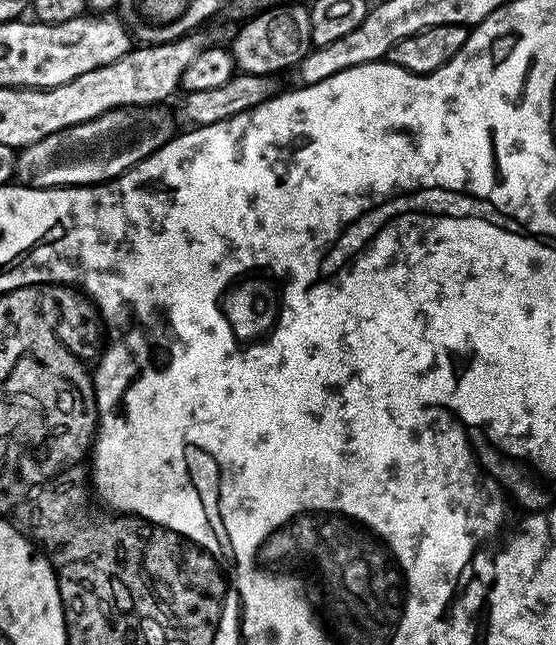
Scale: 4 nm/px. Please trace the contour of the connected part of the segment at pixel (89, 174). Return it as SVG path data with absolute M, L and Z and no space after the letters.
M102 117L90 118L90 122L82 122L78 126L66 126L66 130L58 130L30 146L19 149L16 154L14 176L19 183L26 184L29 188L66 188L86 184L102 184L105 180L112 180L123 172L127 172L145 156L154 154L157 149L155 146L157 134L156 124L143 130L140 128L104 128Z

